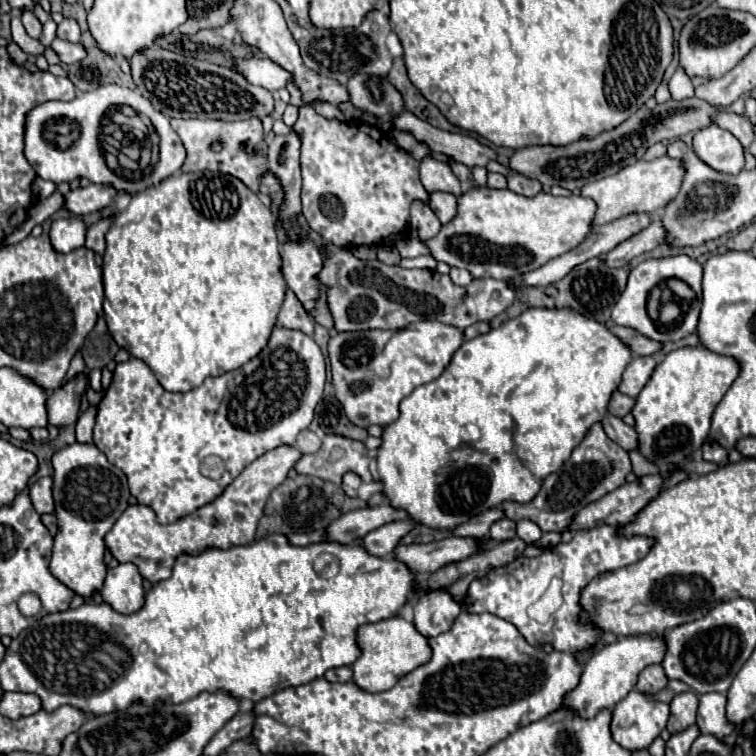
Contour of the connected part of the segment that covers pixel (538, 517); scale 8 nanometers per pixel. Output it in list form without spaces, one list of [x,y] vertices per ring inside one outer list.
[[[595,423],[587,431],[581,445],[573,451],[571,459],[557,473],[551,473],[543,481],[541,491],[537,493],[537,497],[533,501],[529,501],[529,503],[507,501],[501,505],[501,509],[513,521],[529,519],[529,521],[537,523],[541,527],[541,531],[563,533],[565,523],[569,523],[569,515],[573,515],[573,511],[577,511],[577,507],[585,507],[585,503],[593,503],[593,501],[601,499],[601,495],[615,491],[617,487],[621,487],[625,483],[625,477],[629,473],[631,473],[631,461],[629,461],[627,451],[621,449],[617,443],[613,443],[605,435],[601,423]]]

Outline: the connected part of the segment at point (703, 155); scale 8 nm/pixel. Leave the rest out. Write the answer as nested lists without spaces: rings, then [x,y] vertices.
[[[715,123],[695,133],[693,149],[703,163],[721,173],[739,175],[745,165],[745,149],[739,139]]]

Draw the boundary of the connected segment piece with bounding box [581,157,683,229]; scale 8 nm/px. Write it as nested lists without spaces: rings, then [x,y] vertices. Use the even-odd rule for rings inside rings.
[[[661,157],[655,161],[637,161],[633,165],[623,167],[621,171],[617,171],[611,177],[587,183],[585,187],[581,187],[581,195],[593,199],[597,205],[595,217],[591,221],[591,229],[611,223],[623,215],[629,215],[629,213],[641,213],[641,211],[657,213],[657,211],[661,211],[673,199],[673,195],[677,195],[677,191],[681,187],[681,179],[683,179],[681,165],[669,157]]]

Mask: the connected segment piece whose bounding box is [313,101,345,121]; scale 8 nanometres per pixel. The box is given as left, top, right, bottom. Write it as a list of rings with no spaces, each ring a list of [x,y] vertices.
[[[315,101],[313,105],[315,105],[315,111],[317,111],[319,115],[327,117],[327,119],[339,119],[339,121],[345,119],[343,113],[341,113],[335,105],[331,105],[331,103],[327,103],[327,101]]]

